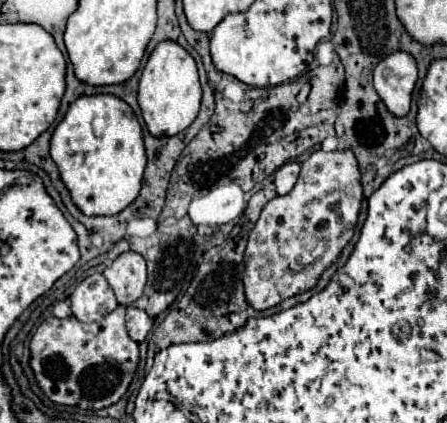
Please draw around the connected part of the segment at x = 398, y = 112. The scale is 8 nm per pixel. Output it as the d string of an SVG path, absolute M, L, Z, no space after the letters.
M395 50L373 68L373 86L395 116L405 116L409 112L415 82L417 66L409 52Z

